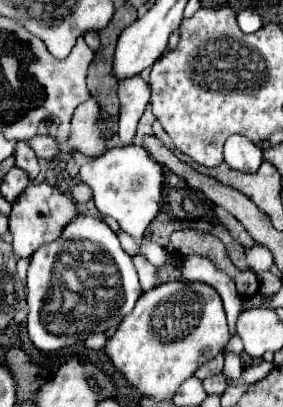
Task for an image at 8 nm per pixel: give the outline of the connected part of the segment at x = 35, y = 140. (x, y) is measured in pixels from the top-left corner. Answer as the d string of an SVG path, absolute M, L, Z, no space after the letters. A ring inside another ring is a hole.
M34 135L26 139L26 143L32 143L32 149L36 151L38 159L54 159L58 151L58 143L50 135Z

